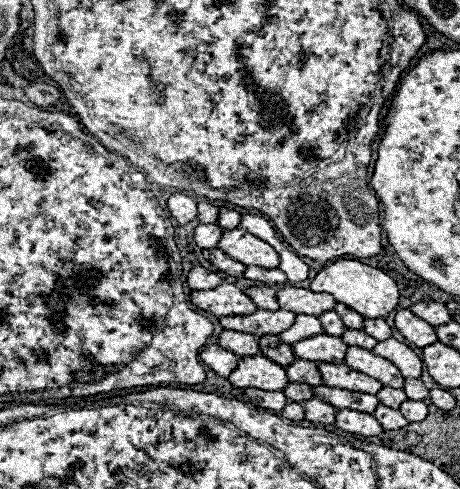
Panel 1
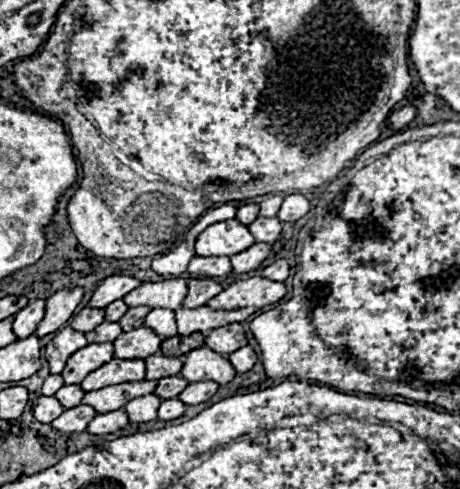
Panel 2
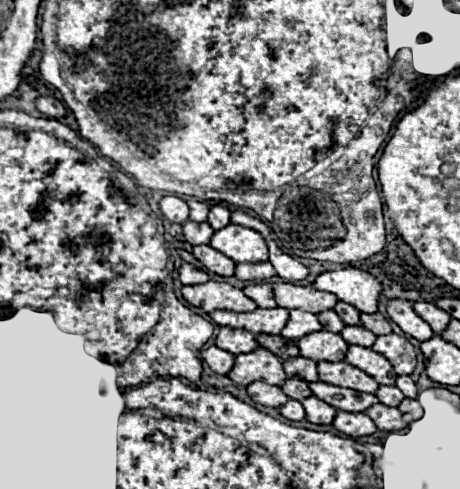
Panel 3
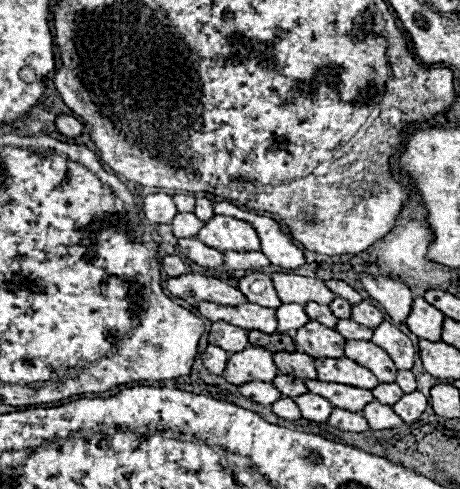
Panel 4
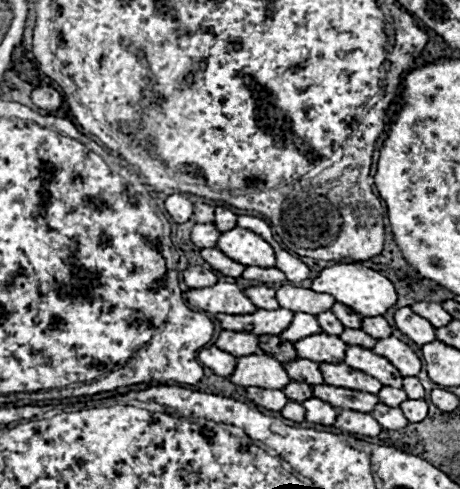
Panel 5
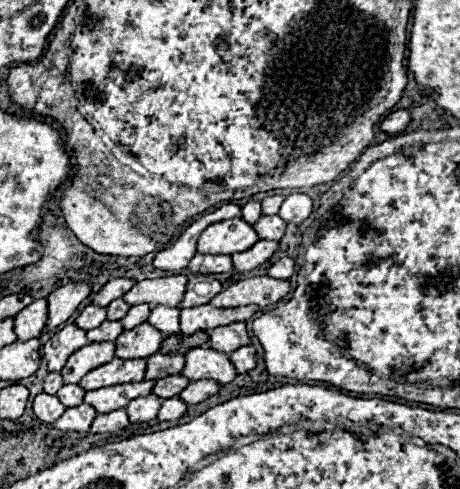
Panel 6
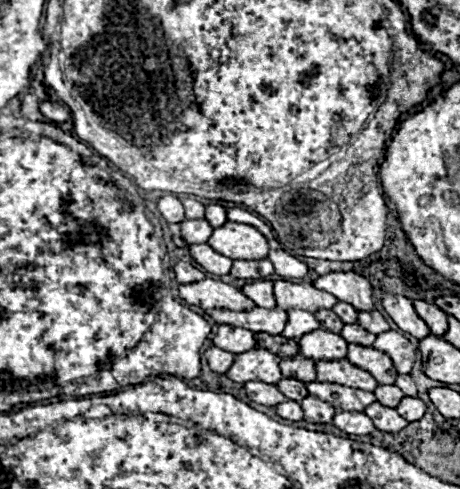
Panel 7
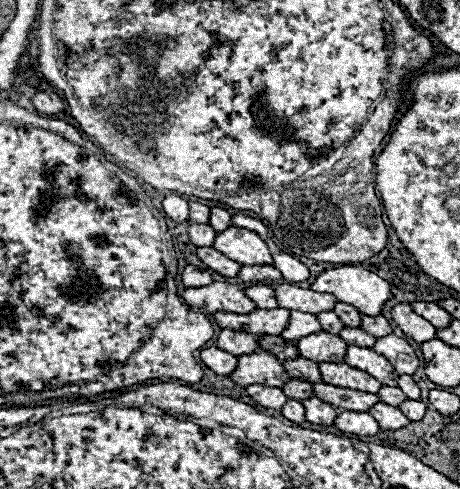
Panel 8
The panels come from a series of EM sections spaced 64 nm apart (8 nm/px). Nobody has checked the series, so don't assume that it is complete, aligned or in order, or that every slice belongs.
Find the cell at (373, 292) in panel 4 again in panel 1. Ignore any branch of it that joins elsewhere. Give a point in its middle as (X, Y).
(418, 331)

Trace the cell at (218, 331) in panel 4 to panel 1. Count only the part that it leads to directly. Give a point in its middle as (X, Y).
(241, 343)

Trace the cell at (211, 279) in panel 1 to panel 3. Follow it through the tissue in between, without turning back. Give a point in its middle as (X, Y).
(189, 276)

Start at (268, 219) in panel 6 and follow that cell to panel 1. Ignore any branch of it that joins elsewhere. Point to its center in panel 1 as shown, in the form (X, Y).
(207, 235)

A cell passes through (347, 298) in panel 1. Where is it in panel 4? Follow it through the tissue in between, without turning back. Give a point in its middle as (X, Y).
(341, 289)

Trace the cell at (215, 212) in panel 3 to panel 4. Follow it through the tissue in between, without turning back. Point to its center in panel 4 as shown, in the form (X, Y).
(205, 209)

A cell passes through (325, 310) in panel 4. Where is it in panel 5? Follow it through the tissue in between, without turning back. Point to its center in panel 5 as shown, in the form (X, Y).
(331, 325)

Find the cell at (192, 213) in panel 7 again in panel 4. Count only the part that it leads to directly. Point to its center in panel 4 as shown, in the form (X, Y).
(186, 204)

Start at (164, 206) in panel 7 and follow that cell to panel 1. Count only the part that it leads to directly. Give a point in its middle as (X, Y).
(183, 208)

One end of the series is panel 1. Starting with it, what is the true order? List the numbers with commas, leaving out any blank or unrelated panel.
1, 5, 8, 3, 7, 2, 6, 4

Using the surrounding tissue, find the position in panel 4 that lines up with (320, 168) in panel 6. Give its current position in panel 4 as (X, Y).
(139, 168)

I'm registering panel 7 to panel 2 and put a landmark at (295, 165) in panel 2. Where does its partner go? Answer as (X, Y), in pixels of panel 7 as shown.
(164, 165)

